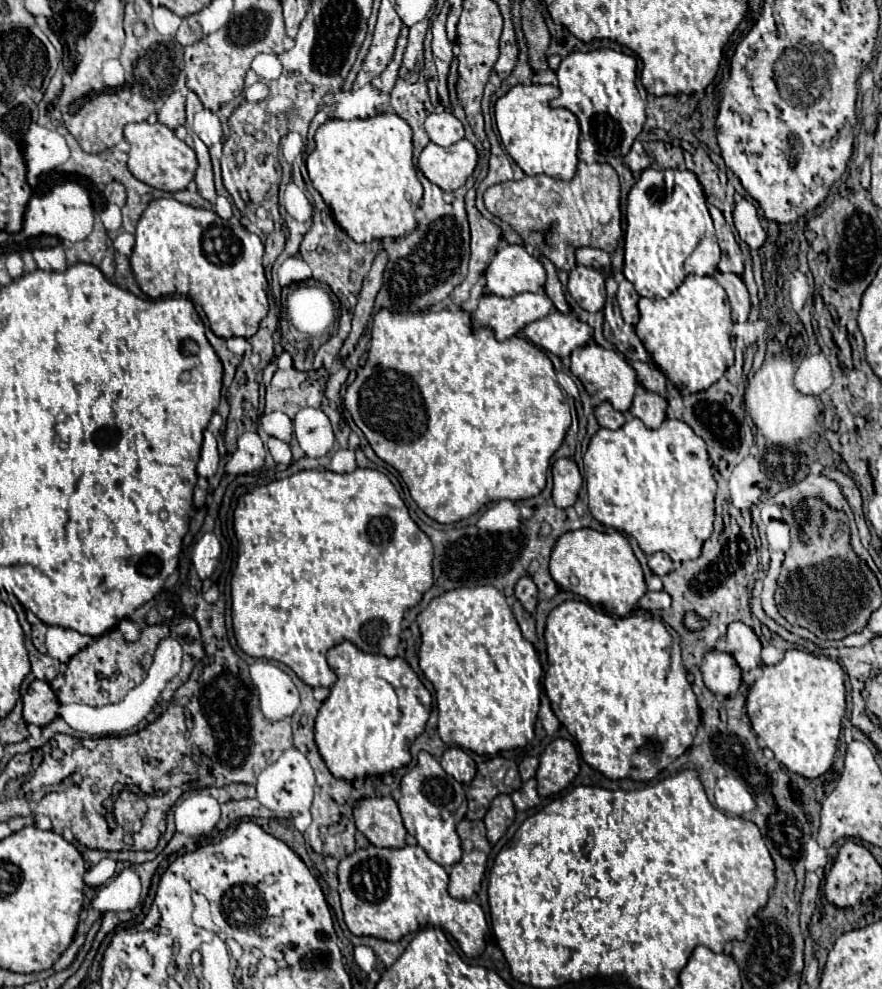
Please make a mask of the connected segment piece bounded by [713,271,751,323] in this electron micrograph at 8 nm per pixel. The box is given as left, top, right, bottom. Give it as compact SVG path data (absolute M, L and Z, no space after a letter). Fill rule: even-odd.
M715 271L715 281L725 289L729 303L731 303L731 311L733 311L733 323L745 323L749 317L749 291L743 283L743 279L739 275L731 275L731 273L723 273L723 271Z

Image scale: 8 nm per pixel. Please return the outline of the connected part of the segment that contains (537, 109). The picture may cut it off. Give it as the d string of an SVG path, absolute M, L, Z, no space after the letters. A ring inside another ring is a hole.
M515 85L495 103L495 121L507 153L525 175L549 175L569 181L579 163L579 121L567 109L551 109L549 101L555 97L559 97L559 87L555 85Z

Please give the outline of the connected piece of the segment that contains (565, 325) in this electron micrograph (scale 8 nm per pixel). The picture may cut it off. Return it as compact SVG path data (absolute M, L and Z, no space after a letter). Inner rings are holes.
M551 311L547 317L529 323L523 335L537 347L565 359L575 349L581 349L591 339L591 327L579 319Z

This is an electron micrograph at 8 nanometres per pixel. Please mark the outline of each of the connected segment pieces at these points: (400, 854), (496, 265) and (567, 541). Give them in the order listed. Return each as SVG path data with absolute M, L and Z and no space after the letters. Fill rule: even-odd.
M369 845L367 849L355 849L339 863L341 909L353 935L399 941L403 935L423 927L441 927L455 937L467 957L477 957L485 949L485 913L475 901L451 897L447 883L445 867L429 859L419 845L405 845L401 849Z
M507 245L507 247L499 249L497 255L491 259L487 271L485 271L487 291L493 295L499 295L499 297L515 297L523 291L537 293L543 289L545 279L547 279L547 273L545 273L543 263L537 257L529 255L523 245Z
M577 529L561 535L551 553L549 571L561 589L575 591L585 597L595 611L613 617L629 615L647 591L643 569L633 555L627 537L619 531L599 533L593 529Z

